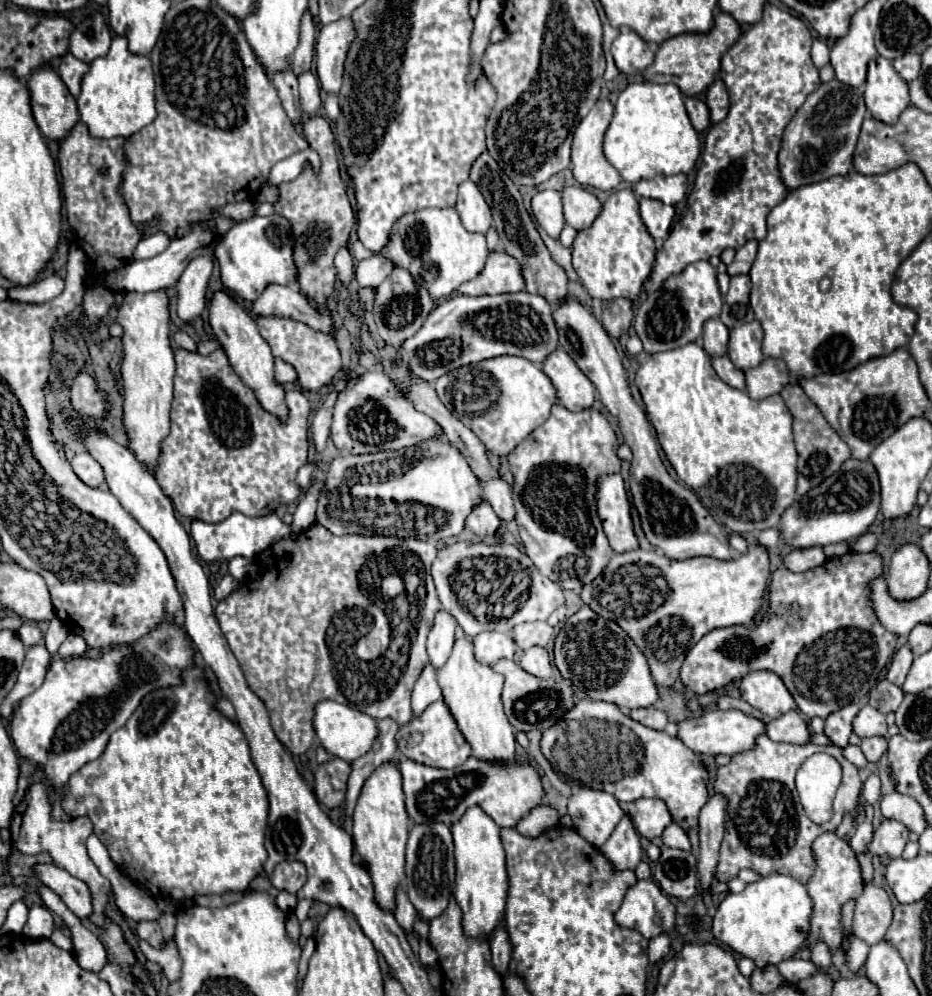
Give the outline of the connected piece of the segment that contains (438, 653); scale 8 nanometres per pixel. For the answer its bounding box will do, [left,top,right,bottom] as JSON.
[428,611,456,671]

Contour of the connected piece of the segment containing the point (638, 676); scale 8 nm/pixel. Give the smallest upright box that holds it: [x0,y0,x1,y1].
[554,605,658,709]

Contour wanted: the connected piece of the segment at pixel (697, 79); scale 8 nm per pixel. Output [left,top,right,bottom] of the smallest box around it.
[642,11,740,97]

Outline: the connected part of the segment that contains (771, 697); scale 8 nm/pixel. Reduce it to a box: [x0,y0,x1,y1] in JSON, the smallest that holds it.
[740,671,796,719]

